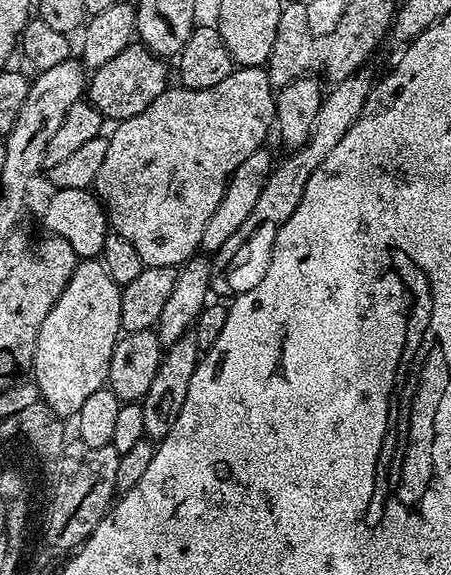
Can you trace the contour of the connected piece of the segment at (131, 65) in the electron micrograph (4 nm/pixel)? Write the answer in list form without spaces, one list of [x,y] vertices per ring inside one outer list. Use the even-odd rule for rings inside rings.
[[[141,42],[130,43],[121,53],[116,53],[112,61],[93,68],[88,79],[88,102],[102,115],[103,120],[121,121],[144,113],[160,93],[168,90],[166,67],[161,58],[152,54]]]

